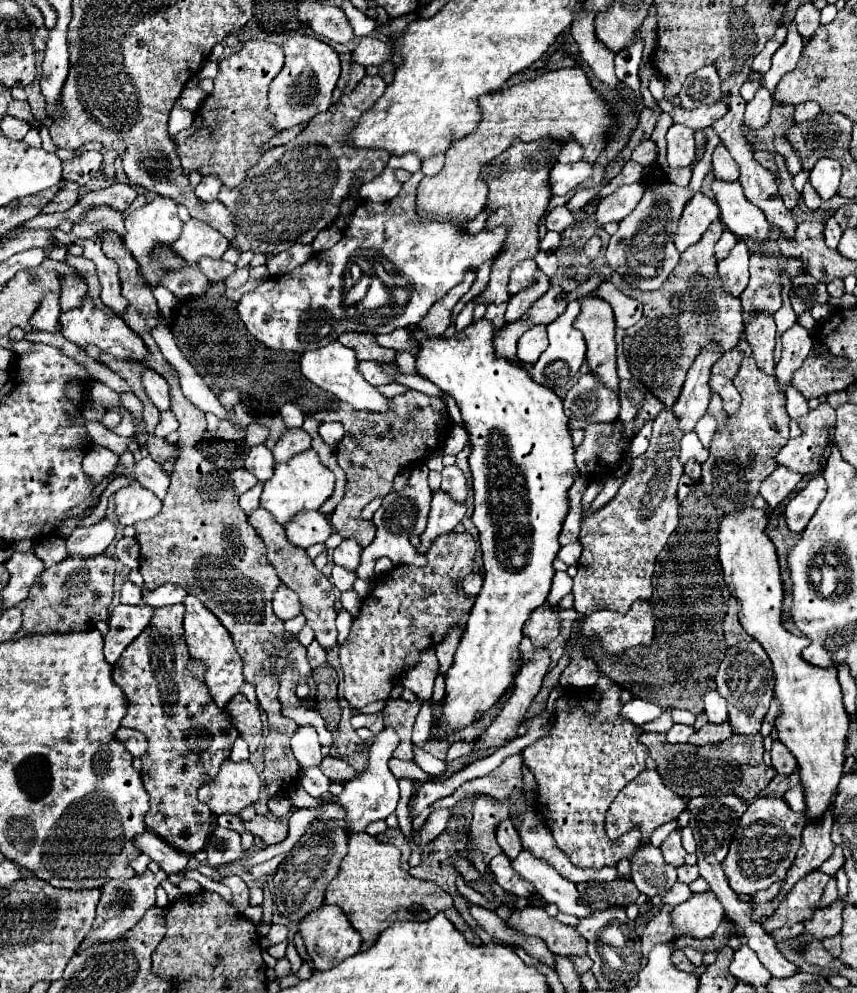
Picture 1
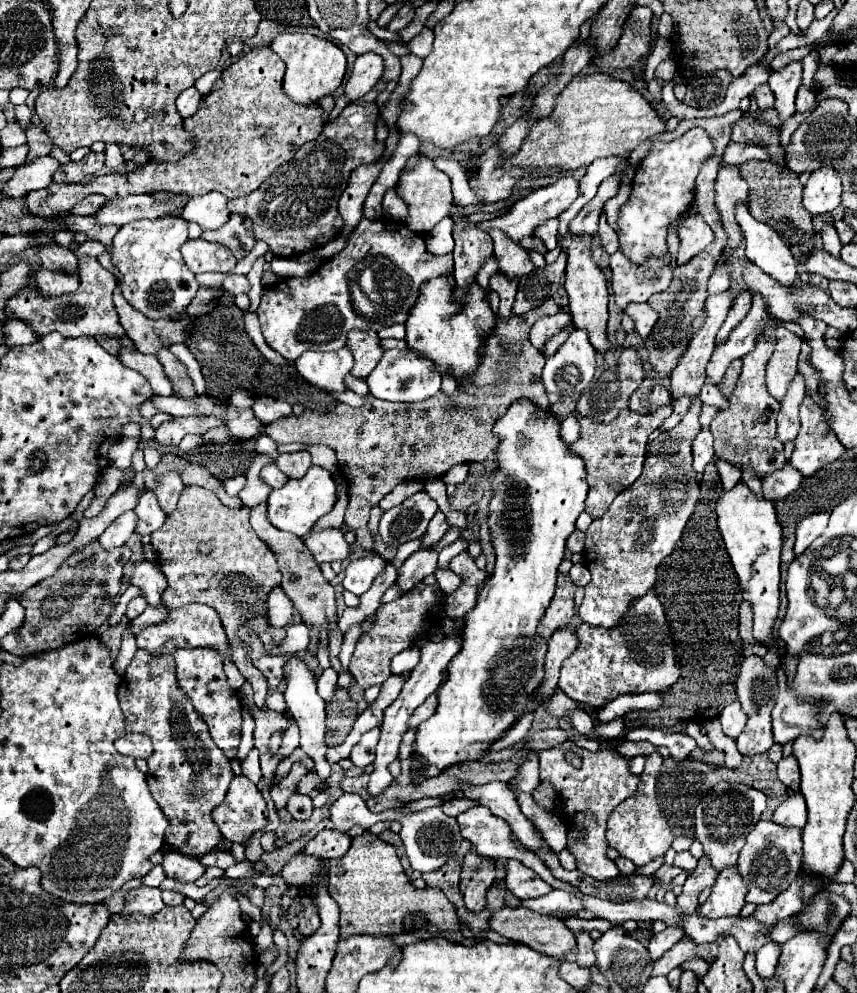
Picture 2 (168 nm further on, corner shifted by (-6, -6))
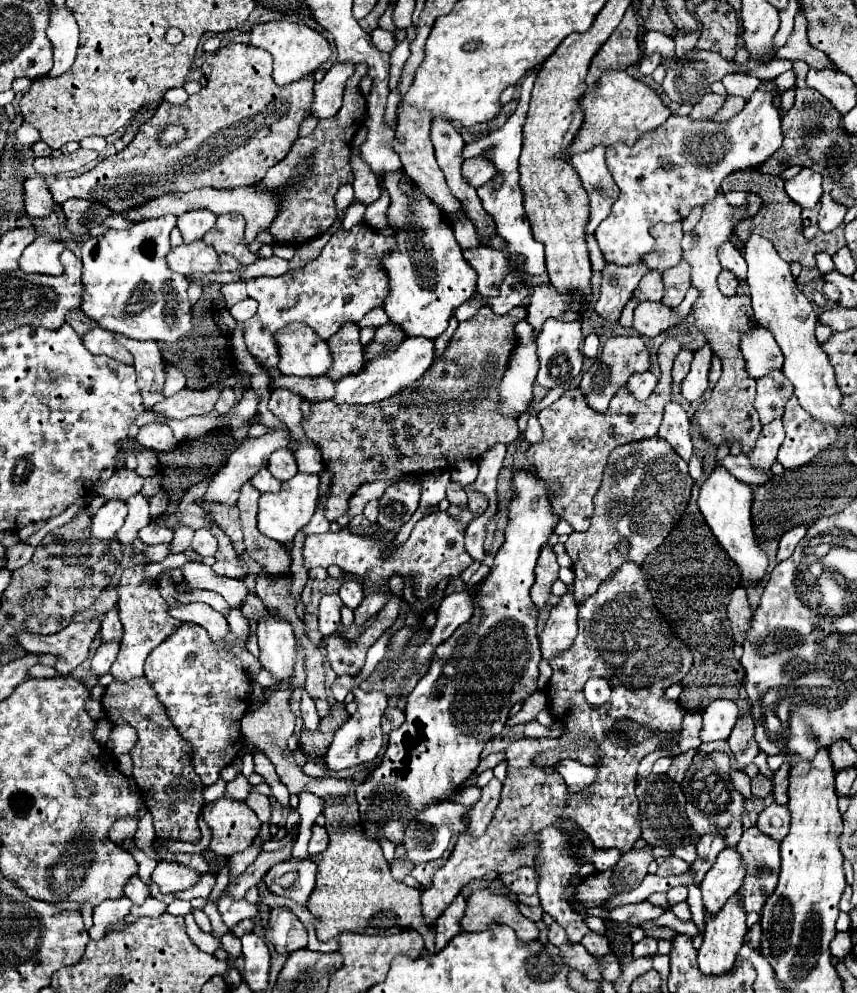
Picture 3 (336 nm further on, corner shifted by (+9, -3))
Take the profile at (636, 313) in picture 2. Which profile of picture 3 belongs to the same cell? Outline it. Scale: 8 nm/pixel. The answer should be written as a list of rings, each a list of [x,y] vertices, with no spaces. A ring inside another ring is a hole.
[[[640,303],[636,309],[634,309],[634,325],[632,329],[638,331],[640,335],[646,335],[646,337],[656,337],[660,333],[666,333],[670,331],[672,327],[680,325],[684,321],[680,321],[672,311],[670,307],[662,305],[662,303]]]

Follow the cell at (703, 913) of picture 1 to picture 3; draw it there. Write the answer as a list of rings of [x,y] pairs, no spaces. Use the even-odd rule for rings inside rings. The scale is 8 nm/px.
[[[724,849],[712,869],[706,873],[704,881],[700,883],[704,909],[708,913],[718,913],[724,903],[740,889],[746,871],[742,859],[736,849]]]

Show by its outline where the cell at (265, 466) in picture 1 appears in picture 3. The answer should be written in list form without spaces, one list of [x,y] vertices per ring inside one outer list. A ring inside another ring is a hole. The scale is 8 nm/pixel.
[[[260,469],[252,479],[250,479],[250,483],[258,489],[258,491],[272,491],[272,493],[276,493],[276,491],[280,491],[280,481],[278,479],[274,479],[266,469]]]

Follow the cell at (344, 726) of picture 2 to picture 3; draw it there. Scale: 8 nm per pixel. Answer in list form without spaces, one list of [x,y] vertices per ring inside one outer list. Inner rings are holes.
[[[336,703],[330,707],[330,715],[322,717],[320,721],[320,727],[316,731],[308,731],[304,729],[300,733],[300,743],[304,747],[304,753],[310,755],[310,757],[318,757],[318,755],[324,755],[328,745],[332,743],[332,737],[334,737],[334,731],[348,719],[348,713],[344,709],[344,705]]]

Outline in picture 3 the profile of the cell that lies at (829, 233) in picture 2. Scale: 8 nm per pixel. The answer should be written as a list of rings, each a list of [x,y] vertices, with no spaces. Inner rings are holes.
[[[818,251],[818,255],[816,255],[816,267],[818,267],[820,273],[828,273],[828,271],[834,269],[834,263],[832,263],[832,259],[830,259],[830,255],[826,251]]]

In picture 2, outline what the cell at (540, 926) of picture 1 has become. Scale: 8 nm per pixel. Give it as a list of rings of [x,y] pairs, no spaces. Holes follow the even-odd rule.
[[[503,906],[503,908],[499,908],[497,912],[491,914],[489,926],[491,926],[491,930],[495,930],[503,938],[527,944],[529,948],[533,948],[533,950],[537,950],[541,954],[555,956],[555,958],[561,958],[561,960],[565,958],[565,954],[569,954],[577,946],[573,932],[563,924],[561,918],[537,914],[537,912],[533,912],[533,910],[525,908],[525,906],[517,906],[517,908]]]

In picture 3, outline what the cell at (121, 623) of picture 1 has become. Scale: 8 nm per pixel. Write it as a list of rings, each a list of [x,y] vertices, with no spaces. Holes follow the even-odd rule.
[[[144,563],[130,565],[122,571],[120,583],[116,587],[118,591],[118,611],[120,611],[120,621],[123,626],[122,645],[116,661],[112,663],[110,673],[118,681],[128,681],[132,677],[140,677],[144,673],[144,661],[150,655],[154,647],[158,647],[164,639],[168,639],[180,625],[182,621],[174,619],[168,613],[168,605],[160,595],[160,585],[156,579],[146,579],[146,567]]]

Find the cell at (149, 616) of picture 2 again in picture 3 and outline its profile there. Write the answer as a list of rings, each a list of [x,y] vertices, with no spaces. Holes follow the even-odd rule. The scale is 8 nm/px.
[[[104,641],[96,655],[92,657],[92,671],[96,675],[102,675],[102,673],[108,673],[110,671],[110,665],[114,663],[116,655],[118,655],[118,647],[120,647],[120,641]]]

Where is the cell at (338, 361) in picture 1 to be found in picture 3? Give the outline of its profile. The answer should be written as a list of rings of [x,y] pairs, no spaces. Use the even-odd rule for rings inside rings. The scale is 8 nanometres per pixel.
[[[294,323],[278,333],[280,363],[278,369],[284,375],[324,375],[332,367],[332,355],[326,341],[318,339],[316,333]]]

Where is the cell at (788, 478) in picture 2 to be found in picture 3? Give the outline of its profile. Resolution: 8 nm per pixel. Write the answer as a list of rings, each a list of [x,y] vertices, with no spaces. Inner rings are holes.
[[[742,453],[736,455],[736,457],[728,455],[728,457],[722,461],[722,465],[724,465],[738,481],[748,483],[748,485],[764,485],[764,483],[770,481],[770,475],[768,475],[768,473],[758,473],[756,467],[754,467],[754,465],[748,461],[748,457],[744,457]]]

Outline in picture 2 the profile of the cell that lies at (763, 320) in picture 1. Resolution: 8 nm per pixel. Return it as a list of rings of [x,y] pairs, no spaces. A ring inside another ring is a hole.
[[[777,328],[775,332],[777,344],[775,352],[767,364],[767,390],[775,400],[783,400],[789,384],[797,374],[797,356],[801,350],[801,338],[785,328]]]

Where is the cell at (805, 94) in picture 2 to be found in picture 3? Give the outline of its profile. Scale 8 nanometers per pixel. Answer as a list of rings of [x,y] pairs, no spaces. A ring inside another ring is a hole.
[[[792,69],[776,77],[776,85],[778,85],[778,89],[780,89],[780,91],[790,89],[794,83],[796,83],[796,75],[794,75],[794,71],[792,71]]]

